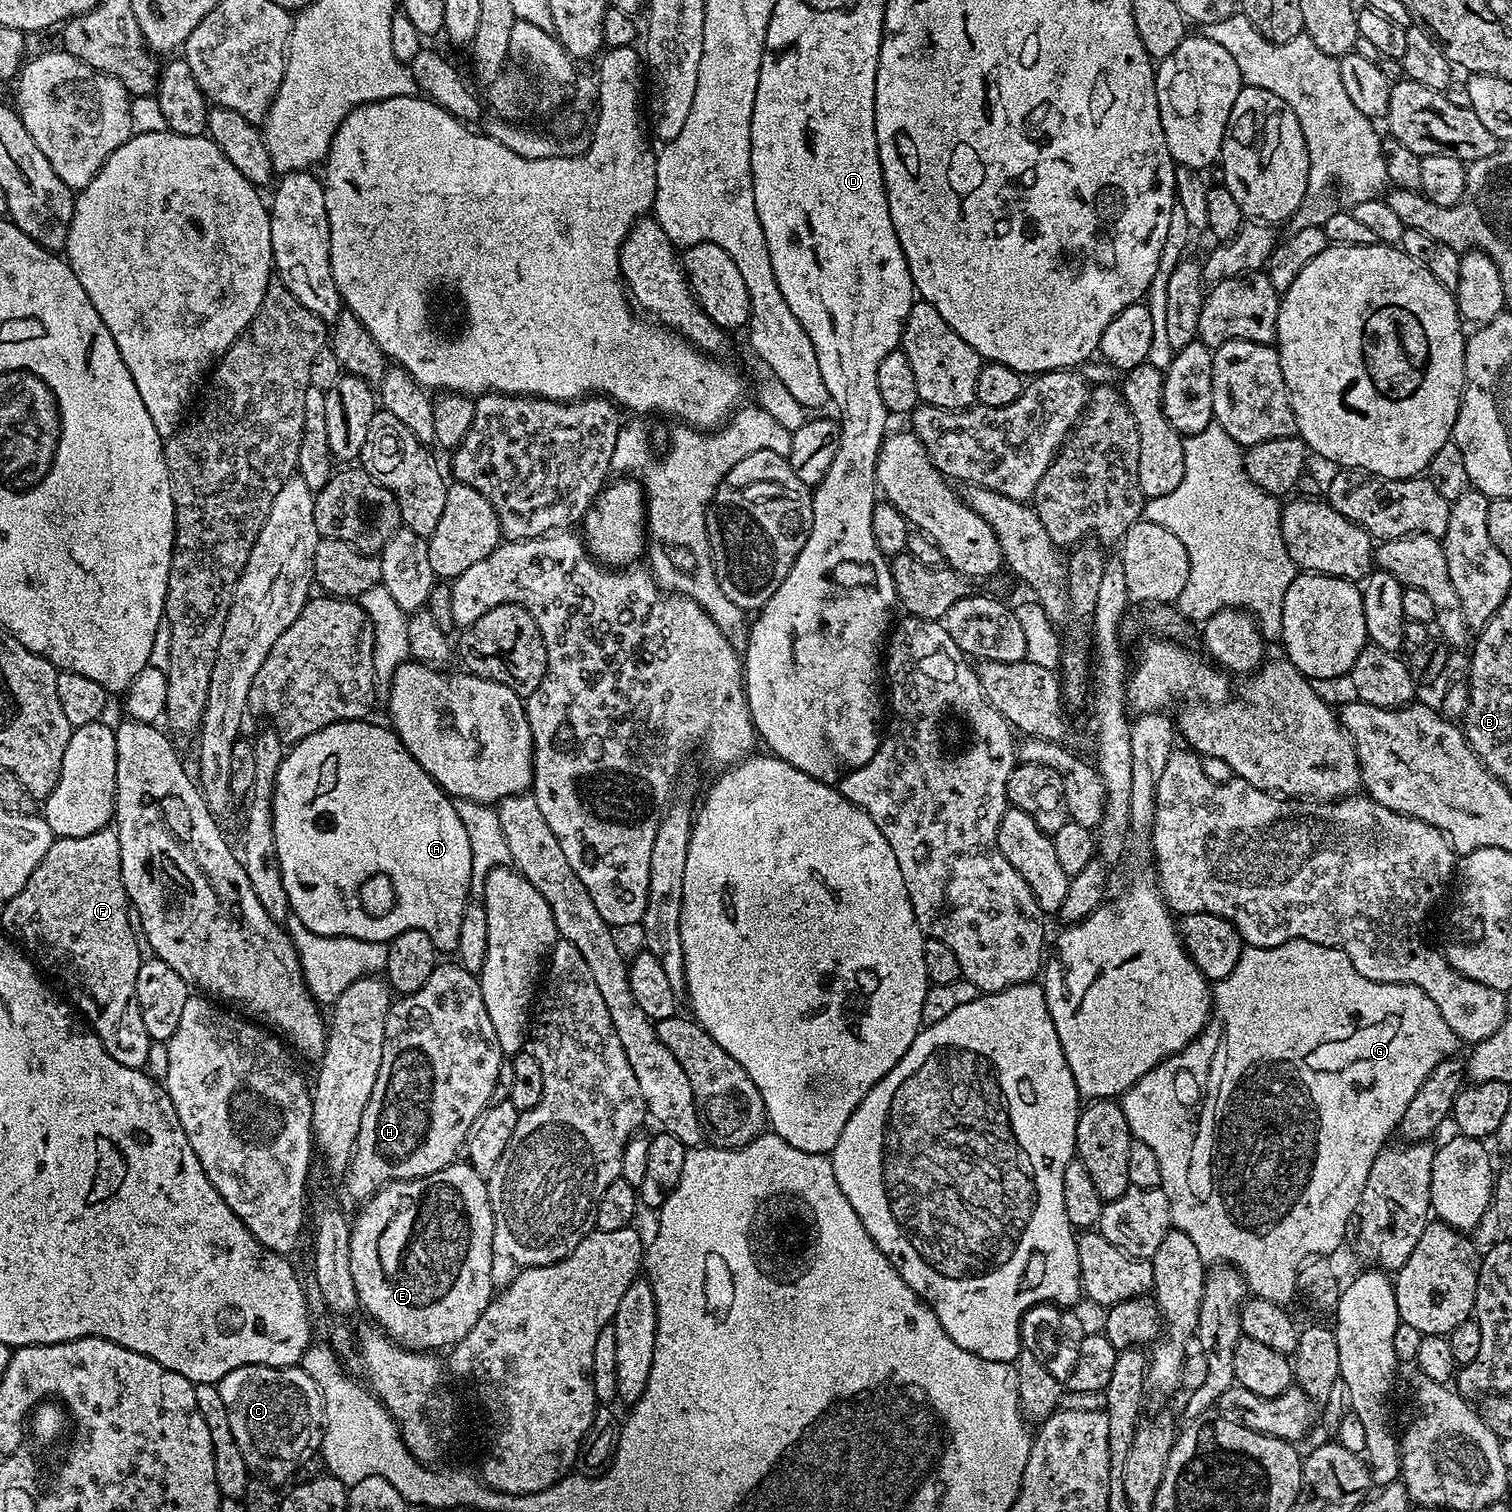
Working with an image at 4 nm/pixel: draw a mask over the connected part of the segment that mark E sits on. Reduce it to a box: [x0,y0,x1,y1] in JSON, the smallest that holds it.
[350,1162,494,1350]

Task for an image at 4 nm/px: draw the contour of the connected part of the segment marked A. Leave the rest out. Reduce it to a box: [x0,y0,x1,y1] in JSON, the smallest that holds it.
[272,719,472,953]

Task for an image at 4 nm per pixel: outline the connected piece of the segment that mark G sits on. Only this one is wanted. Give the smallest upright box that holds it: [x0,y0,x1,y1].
[1119,940,1458,1305]

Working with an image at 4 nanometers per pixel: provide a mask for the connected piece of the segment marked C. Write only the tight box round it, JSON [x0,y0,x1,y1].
[216,1364,324,1485]

